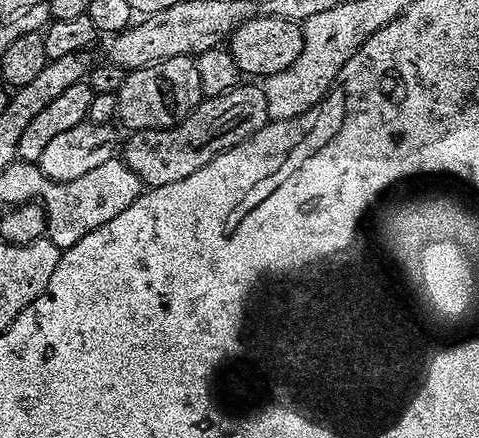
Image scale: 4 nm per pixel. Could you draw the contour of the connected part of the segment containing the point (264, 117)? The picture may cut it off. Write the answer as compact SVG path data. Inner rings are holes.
M241 82L226 94L201 100L200 105L180 124L132 132L125 144L123 141L122 159L126 166L130 166L130 170L134 170L134 174L138 174L141 185L148 188L170 186L170 182L182 182L182 178L190 178L194 170L202 170L206 162L238 146L269 120L263 87L256 82Z

